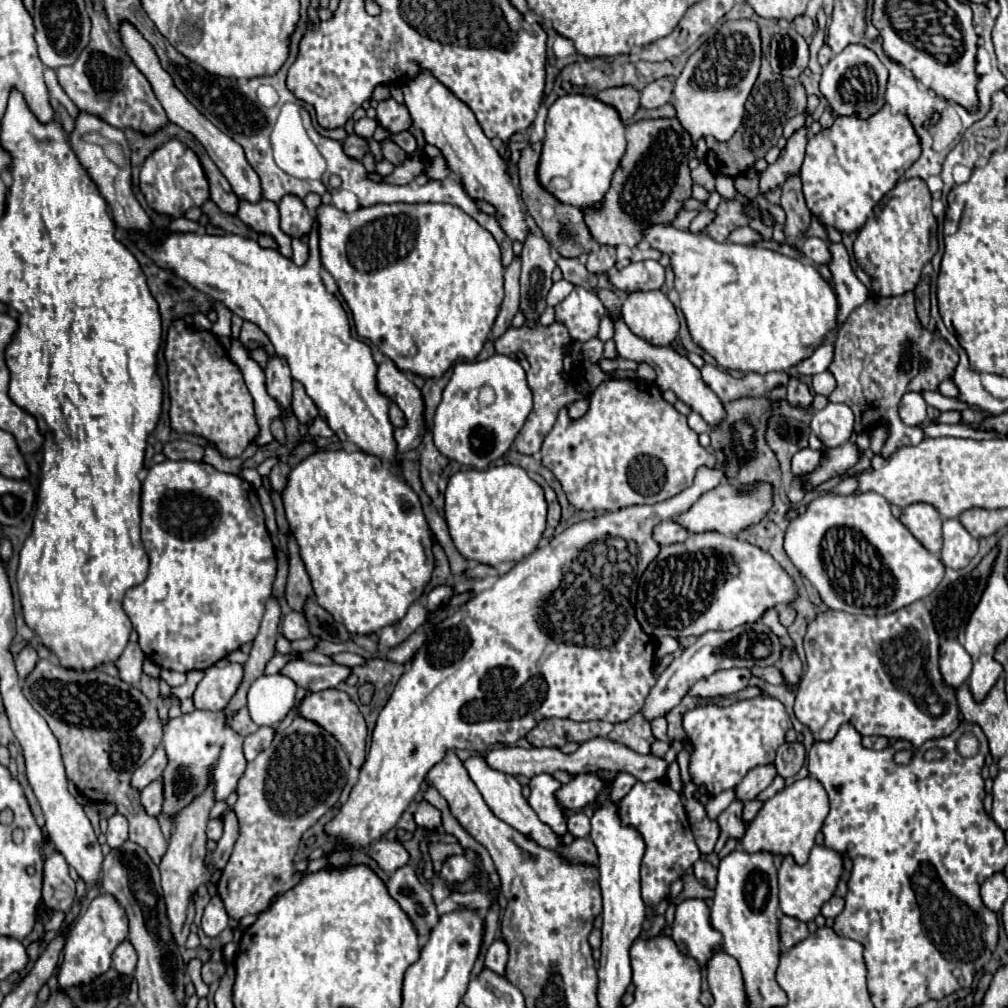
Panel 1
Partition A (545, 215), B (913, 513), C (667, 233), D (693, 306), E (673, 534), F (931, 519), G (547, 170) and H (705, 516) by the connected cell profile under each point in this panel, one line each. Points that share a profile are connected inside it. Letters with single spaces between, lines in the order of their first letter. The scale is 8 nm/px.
A
B F
C D
E
G
H

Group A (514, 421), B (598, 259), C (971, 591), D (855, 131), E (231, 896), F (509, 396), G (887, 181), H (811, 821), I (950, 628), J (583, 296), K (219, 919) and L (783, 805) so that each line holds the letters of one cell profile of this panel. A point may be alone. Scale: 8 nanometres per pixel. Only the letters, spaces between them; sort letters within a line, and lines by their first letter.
A F
B
C I
D G
E
H L
J
K

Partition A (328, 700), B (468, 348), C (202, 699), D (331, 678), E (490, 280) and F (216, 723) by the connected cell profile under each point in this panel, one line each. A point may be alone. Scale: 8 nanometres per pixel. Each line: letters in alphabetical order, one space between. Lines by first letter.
A
B E
C
D
F

